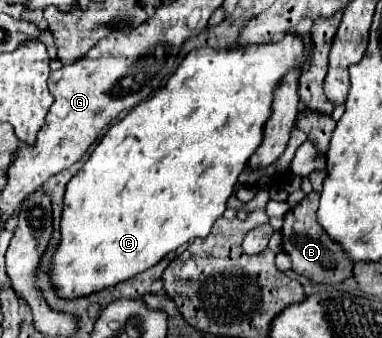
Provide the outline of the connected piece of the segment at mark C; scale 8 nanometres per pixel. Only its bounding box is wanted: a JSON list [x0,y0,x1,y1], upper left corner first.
[49,33,309,299]

